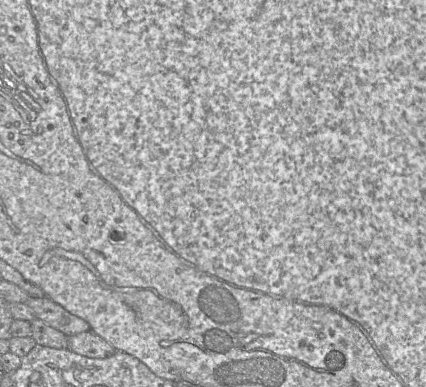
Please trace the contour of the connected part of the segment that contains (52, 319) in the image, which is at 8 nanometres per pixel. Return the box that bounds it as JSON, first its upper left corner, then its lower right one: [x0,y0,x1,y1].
[26,297,90,337]

